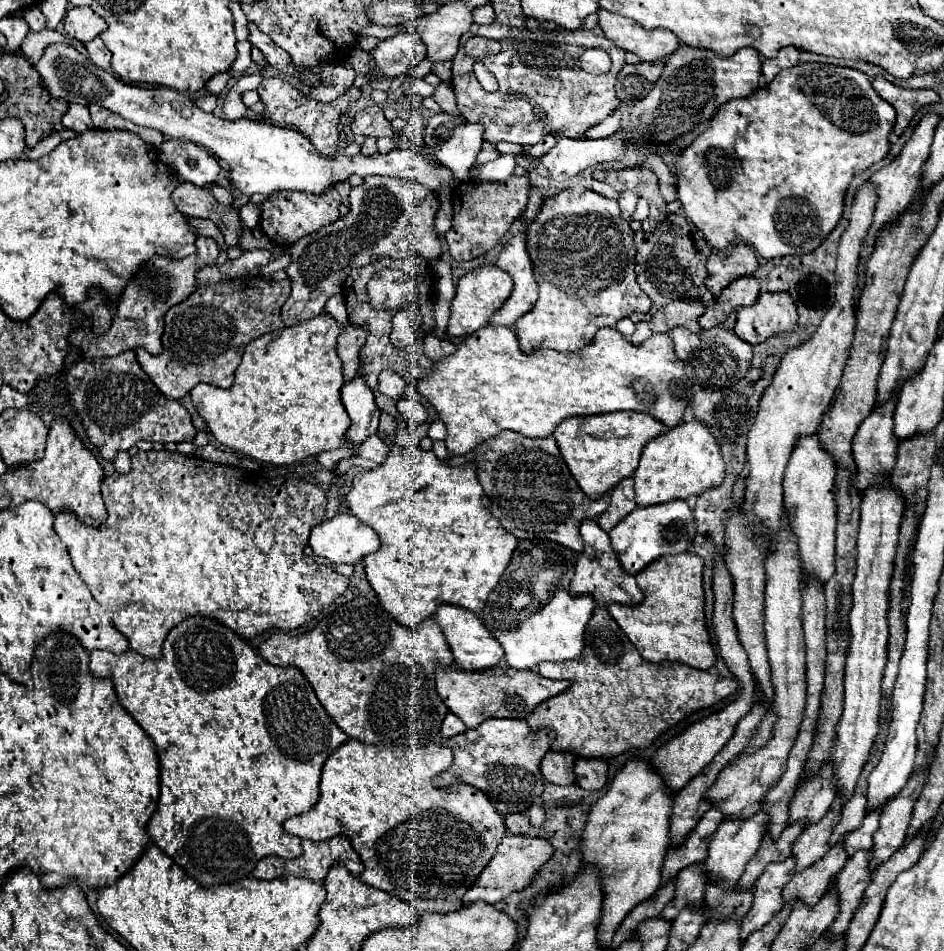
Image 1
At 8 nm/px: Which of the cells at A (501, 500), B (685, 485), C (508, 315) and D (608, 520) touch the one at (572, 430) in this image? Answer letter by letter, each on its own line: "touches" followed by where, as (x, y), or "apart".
A: touches (572, 475)
B: touches (643, 448)
C: apart
D: touches (620, 481)

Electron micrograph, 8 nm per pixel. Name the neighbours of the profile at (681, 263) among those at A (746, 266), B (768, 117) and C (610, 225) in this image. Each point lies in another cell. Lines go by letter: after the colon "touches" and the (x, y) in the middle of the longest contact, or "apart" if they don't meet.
A: touches (706, 276)
B: touches (697, 229)
C: touches (636, 273)

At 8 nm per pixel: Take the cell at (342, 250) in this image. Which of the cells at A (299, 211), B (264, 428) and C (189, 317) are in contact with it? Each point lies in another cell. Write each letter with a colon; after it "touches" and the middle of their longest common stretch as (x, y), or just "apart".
A: touches (313, 231)
B: touches (304, 319)
C: touches (285, 301)

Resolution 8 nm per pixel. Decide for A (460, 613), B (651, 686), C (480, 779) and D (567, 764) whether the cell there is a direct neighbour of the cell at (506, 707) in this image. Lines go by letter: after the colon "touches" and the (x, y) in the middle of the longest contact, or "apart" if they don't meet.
A: touches (476, 670)
B: touches (555, 679)
C: touches (497, 717)
D: apart

